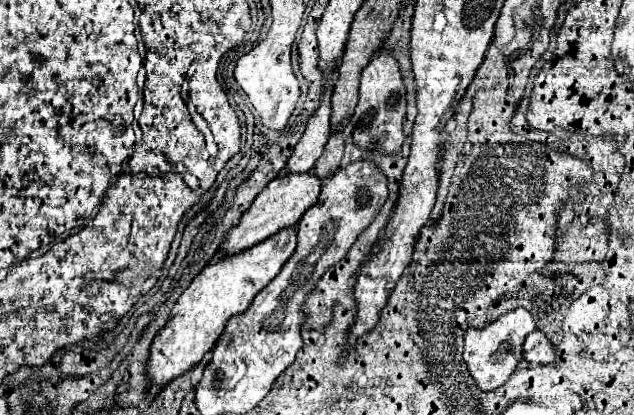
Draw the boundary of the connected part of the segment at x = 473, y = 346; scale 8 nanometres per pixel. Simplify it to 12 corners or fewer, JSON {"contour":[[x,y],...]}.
{"contour":[[519,307],[465,333],[463,359],[495,391],[523,359],[535,329]]}

